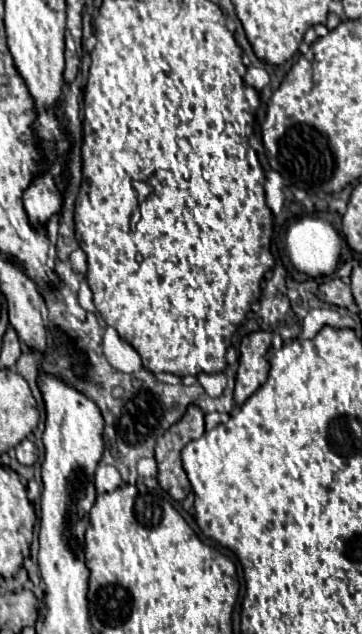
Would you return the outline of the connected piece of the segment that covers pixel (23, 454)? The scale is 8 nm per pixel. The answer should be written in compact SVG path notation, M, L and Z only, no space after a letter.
M28 438L22 440L18 446L16 446L16 458L20 464L26 464L26 466L32 466L38 458L38 450L34 446L34 442L30 442Z

